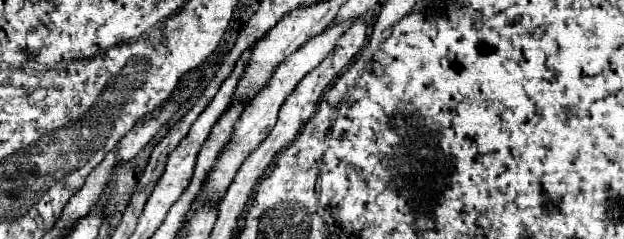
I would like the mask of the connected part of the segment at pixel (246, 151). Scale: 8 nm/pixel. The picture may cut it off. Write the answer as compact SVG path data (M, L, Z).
M343 22L343 24L331 24L325 32L321 32L319 36L311 38L305 46L301 46L295 54L291 54L281 66L277 66L277 70L273 72L271 82L265 86L265 90L261 94L257 94L241 112L239 120L235 122L233 134L229 144L225 144L225 148L221 150L221 154L217 156L217 162L213 164L213 170L209 170L209 180L205 180L205 190L201 190L201 198L197 198L197 202L193 204L193 210L197 210L197 206L201 206L199 202L205 202L205 198L217 198L217 194L221 194L221 198L225 198L229 184L233 182L237 170L241 168L241 164L245 162L245 158L265 140L265 136L269 136L269 132L273 130L275 122L277 122L277 114L281 104L285 102L285 98L293 92L293 88L299 84L299 80L309 74L313 68L317 68L321 64L321 60L333 50L335 40L351 26L351 22Z

